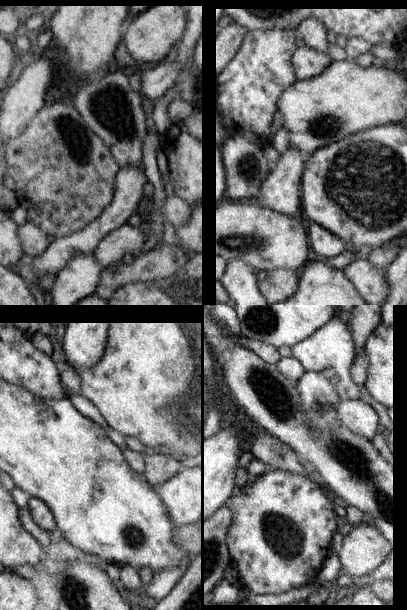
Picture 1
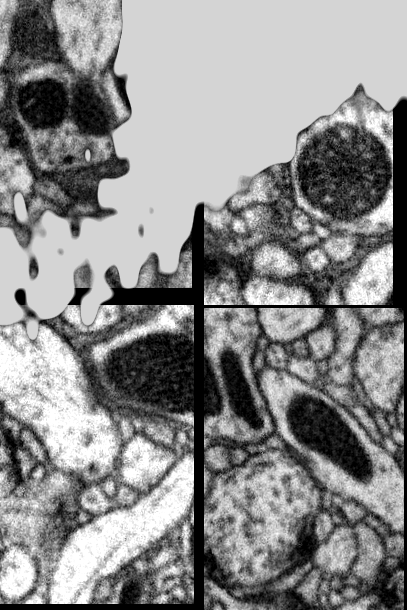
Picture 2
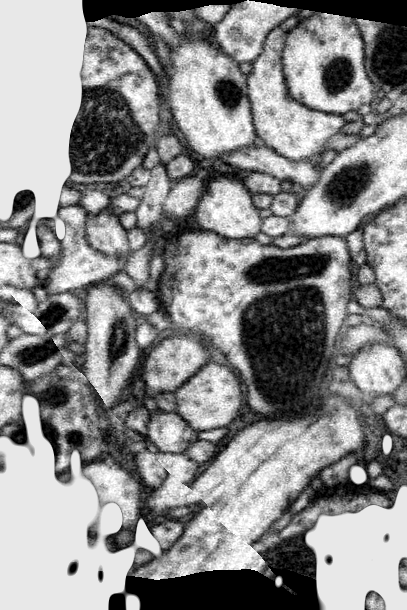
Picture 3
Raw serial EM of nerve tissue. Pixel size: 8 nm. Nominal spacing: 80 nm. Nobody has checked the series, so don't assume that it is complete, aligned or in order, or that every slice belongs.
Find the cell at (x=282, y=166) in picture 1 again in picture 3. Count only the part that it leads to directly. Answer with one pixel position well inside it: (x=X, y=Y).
(x=104, y=231)

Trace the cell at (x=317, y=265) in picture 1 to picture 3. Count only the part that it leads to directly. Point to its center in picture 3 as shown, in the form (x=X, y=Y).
(x=226, y=206)

